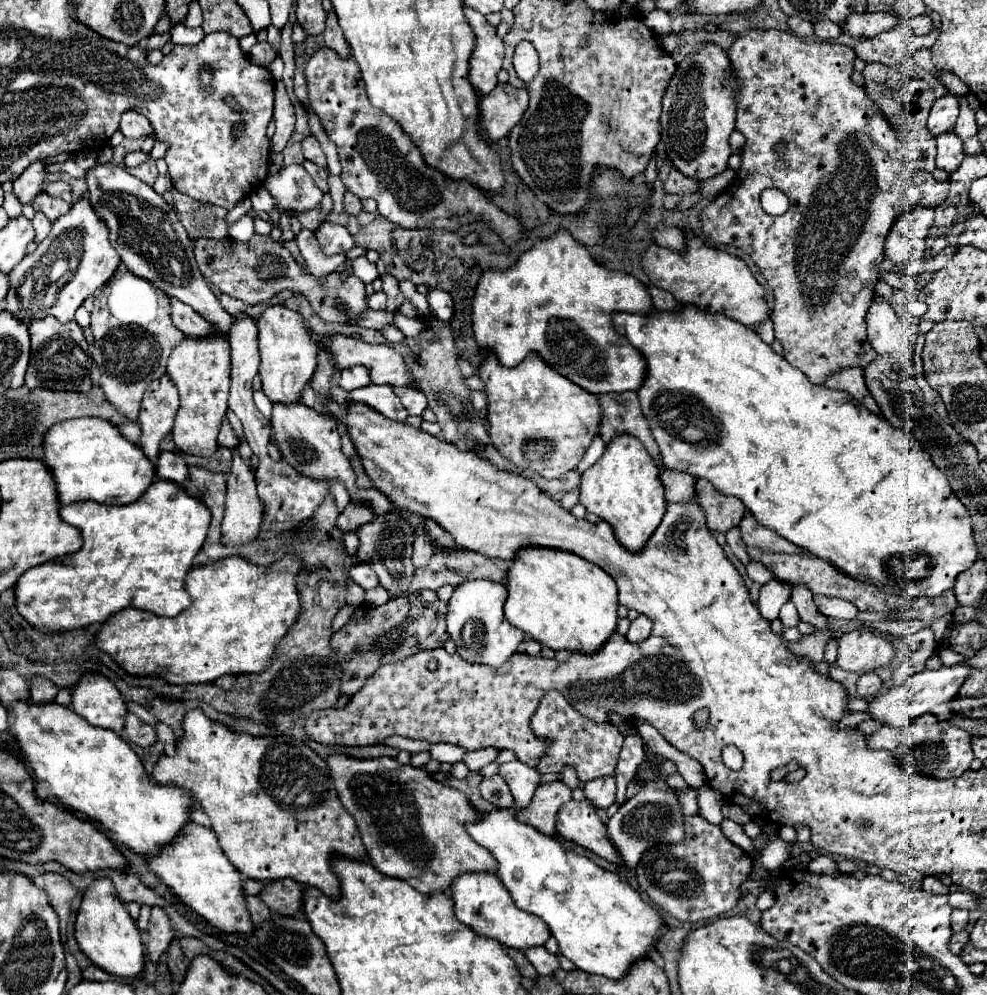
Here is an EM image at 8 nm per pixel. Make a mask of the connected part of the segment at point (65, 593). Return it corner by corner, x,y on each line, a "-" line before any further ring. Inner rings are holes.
155,479
139,501
127,505
71,503
59,509
59,517
81,531
83,547
57,563
31,567
19,577
15,607
35,629
65,633
103,623
127,607
175,617
191,605
183,581
205,543
211,521
201,499
191,497
171,481

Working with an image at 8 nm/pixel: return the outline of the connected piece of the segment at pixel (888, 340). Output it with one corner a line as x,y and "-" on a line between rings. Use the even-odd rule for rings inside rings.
875,297
869,307
867,335
869,343
879,355
893,355
911,345
905,325
883,297

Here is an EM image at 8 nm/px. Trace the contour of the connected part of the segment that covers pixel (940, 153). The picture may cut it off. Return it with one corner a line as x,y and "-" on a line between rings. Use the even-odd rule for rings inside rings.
943,133
937,137
937,167
953,173
959,169
963,161
963,141
953,133

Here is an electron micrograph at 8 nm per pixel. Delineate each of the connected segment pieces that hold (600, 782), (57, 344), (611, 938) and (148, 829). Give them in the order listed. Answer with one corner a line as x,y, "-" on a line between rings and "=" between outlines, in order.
601,777
587,781
583,785
585,797
591,801
597,809
609,809
615,803
615,779
613,777
=
45,317
43,321
33,321
29,325
31,335
31,361
25,375
25,385
29,389
43,387
51,391
75,391
75,393
89,393
93,387
89,371
91,371
91,357
87,351
87,341
83,329
71,323
59,323
55,317
=
497,809
493,813
479,813
479,821
467,825
467,833
497,859
499,867
495,875
503,881
507,891
511,893
515,905
527,913
541,917
553,937
559,941
561,953
573,961
581,971
603,975
609,979
621,979
629,973
629,969
649,957
649,951
657,947
665,921
657,909
653,909
641,895
627,883
621,881
615,873
601,869
591,859
569,851
555,837
547,837
537,829
519,823
515,817
517,809
=
15,703
7,713
9,729
29,759
37,783
47,787
49,797
101,823
115,843
139,855
159,855
163,845
171,845
191,821
191,795
179,787
151,783
139,755
117,733
89,725
59,703

